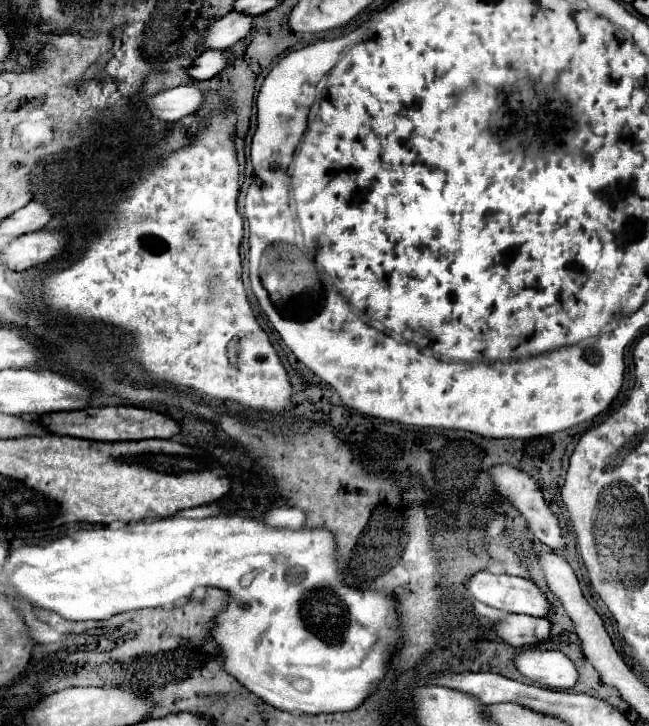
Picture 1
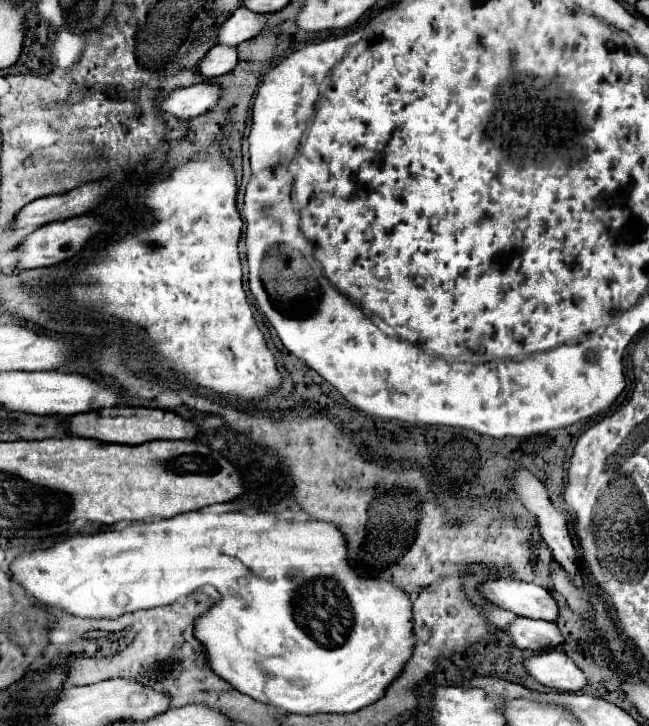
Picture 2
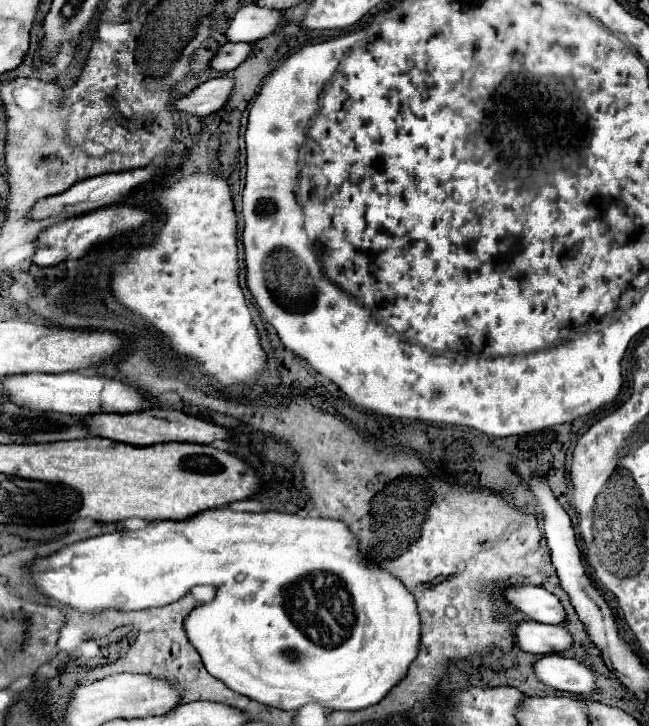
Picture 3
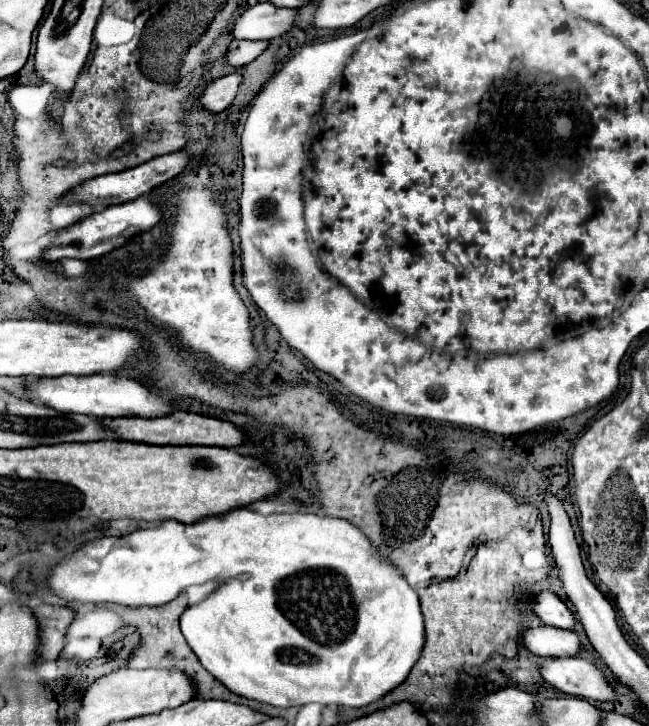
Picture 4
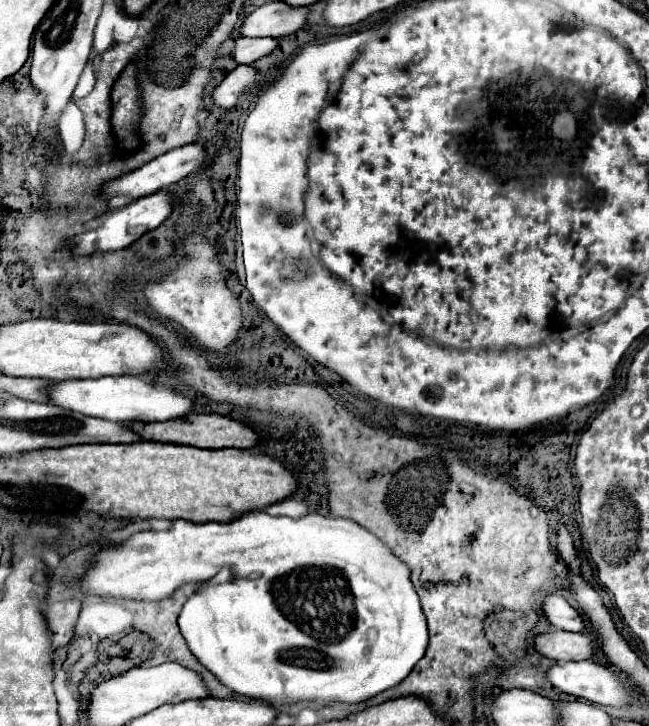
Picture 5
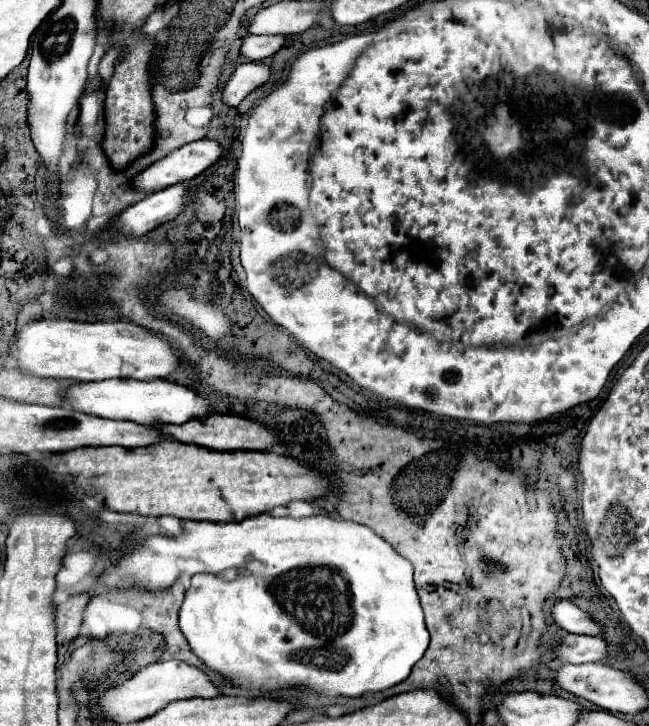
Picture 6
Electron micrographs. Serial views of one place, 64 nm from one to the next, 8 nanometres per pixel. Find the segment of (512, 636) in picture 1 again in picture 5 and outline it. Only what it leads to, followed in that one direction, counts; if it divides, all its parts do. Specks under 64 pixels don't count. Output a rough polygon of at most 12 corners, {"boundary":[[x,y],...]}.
{"boundary":[[550,630],[534,636],[536,652],[552,660],[588,660],[588,634]]}

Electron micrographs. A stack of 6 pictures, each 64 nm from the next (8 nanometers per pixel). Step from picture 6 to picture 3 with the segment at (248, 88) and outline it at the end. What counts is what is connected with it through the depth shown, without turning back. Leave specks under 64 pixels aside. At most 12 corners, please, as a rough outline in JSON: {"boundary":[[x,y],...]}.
{"boundary":[[218,76],[176,98],[176,112],[208,116],[224,106],[232,78]]}

